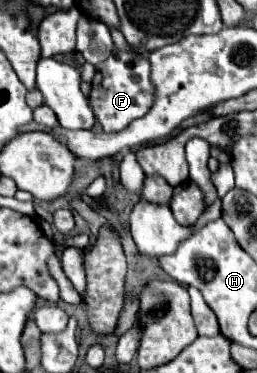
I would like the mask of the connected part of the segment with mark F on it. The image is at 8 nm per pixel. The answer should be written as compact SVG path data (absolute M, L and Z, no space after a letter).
M113 50L107 60L99 62L95 66L95 76L91 82L91 94L89 94L89 106L103 126L103 132L121 132L125 130L135 118L141 118L151 108L151 102L155 102L153 94L153 82L151 82L151 66L147 56L137 56L127 50Z

